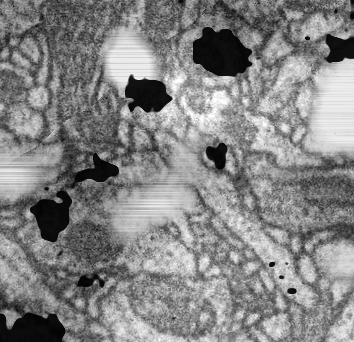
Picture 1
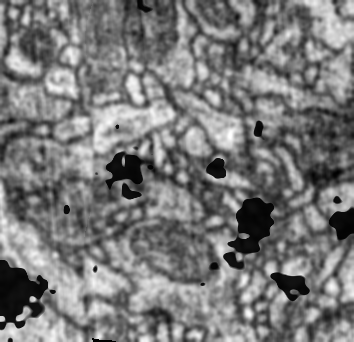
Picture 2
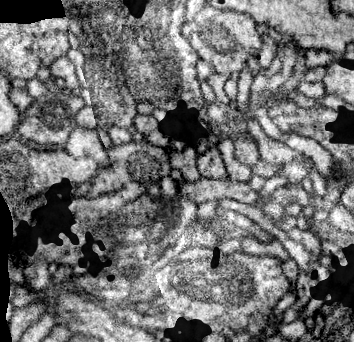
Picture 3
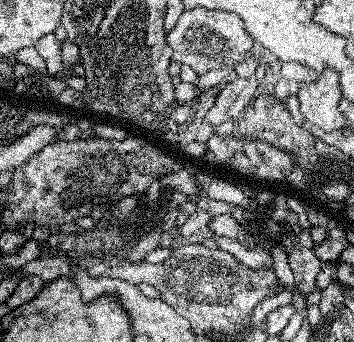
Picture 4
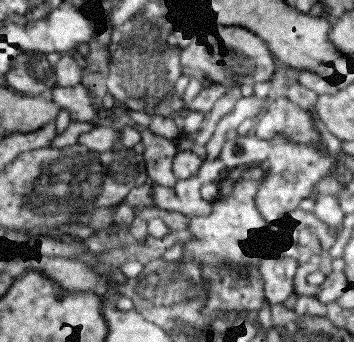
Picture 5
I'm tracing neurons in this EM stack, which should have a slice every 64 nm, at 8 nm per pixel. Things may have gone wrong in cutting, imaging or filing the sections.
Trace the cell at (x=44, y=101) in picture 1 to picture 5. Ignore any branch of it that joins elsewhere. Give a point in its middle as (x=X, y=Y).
(x=69, y=73)

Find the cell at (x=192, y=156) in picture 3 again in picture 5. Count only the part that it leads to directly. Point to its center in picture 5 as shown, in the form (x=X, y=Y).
(x=159, y=153)

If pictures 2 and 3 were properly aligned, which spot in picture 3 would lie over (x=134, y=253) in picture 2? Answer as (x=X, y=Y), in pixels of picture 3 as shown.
(x=178, y=288)

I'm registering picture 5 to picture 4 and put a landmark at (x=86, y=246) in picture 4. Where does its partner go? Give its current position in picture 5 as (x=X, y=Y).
(x=60, y=250)

